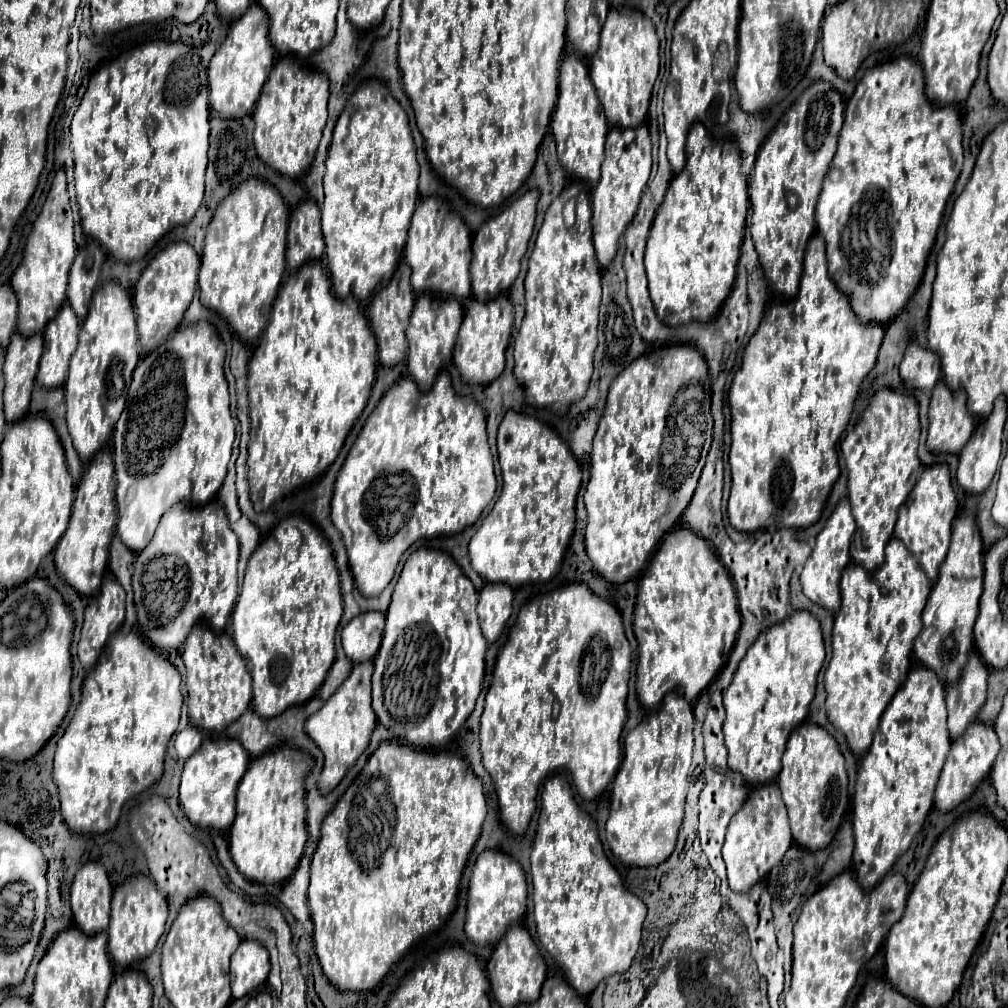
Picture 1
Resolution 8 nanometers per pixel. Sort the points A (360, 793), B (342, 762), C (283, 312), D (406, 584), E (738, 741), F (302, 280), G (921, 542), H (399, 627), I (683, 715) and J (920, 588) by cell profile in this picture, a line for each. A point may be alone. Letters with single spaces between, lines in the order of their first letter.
A
B
C F
D H
E
G
I
J

